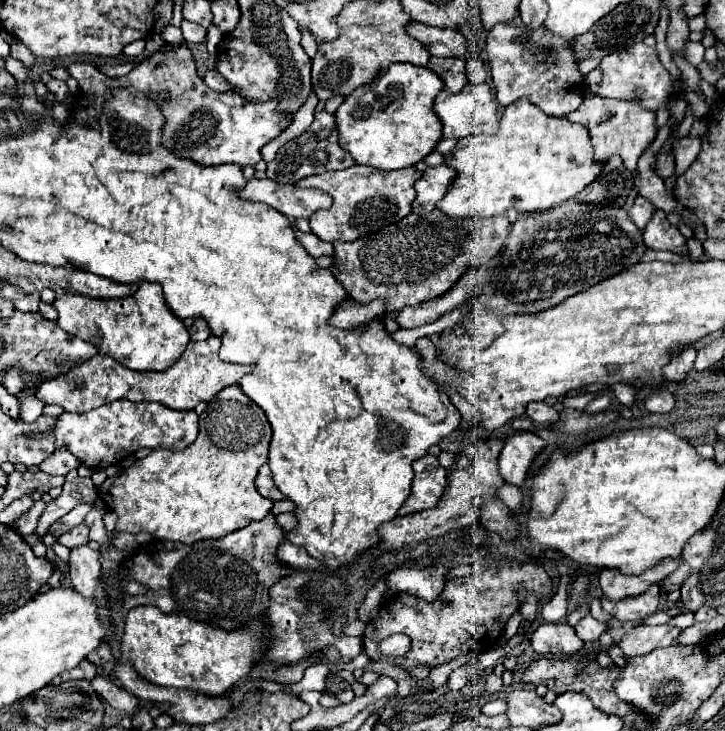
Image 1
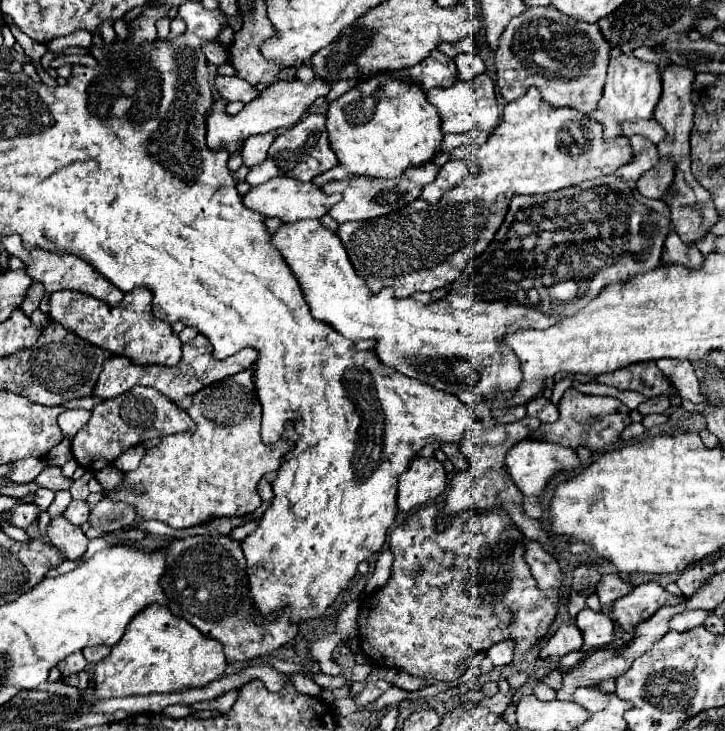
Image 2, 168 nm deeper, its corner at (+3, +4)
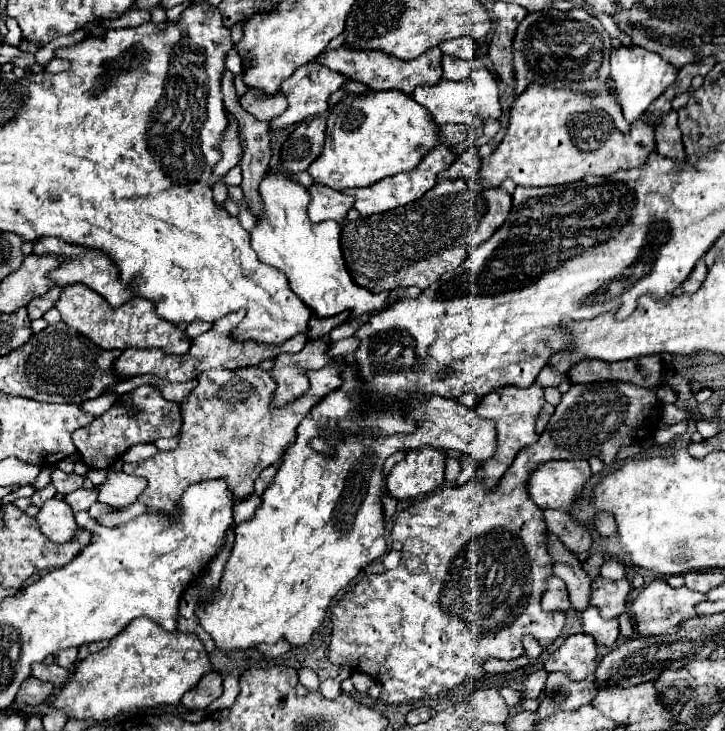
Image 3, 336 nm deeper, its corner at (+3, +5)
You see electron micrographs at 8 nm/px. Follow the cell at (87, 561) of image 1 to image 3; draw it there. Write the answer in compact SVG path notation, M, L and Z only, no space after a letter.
M48 499L36 515L40 531L54 543L66 543L74 537L78 525L74 513L64 499Z

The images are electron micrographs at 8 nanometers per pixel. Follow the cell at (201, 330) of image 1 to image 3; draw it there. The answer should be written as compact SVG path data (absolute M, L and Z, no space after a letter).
M192 321L192 323L186 327L186 333L188 333L190 337L198 337L198 335L202 335L202 333L210 331L210 329L212 329L212 323L204 323L204 321Z

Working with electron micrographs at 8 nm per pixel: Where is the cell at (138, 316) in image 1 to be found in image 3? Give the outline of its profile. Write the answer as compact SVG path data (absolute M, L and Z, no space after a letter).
M68 285L62 291L62 297L56 305L56 309L62 315L62 321L70 325L72 329L78 329L82 335L90 337L96 345L102 349L128 349L128 347L158 347L166 353L182 355L188 351L190 343L174 343L172 331L178 329L176 325L170 325L162 321L156 313L156 307L150 299L134 297L130 303L122 305L120 309L112 309L108 301L98 295L96 291L84 287L84 285Z

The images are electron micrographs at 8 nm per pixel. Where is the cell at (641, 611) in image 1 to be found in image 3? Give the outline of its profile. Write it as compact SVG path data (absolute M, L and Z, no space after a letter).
M654 579L648 587L644 587L640 591L636 601L628 609L630 609L630 613L636 619L636 629L638 629L640 635L644 635L644 637L650 637L650 635L668 635L668 633L676 633L680 629L682 621L696 617L698 613L694 611L694 607L698 603L702 603L704 599L706 599L706 595L690 591L688 587L674 589L666 581Z

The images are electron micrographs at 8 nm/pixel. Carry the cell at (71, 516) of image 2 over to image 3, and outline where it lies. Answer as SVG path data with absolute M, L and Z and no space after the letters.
M98 487L94 489L76 489L74 493L68 493L64 501L72 507L72 511L88 511L92 503L96 503Z

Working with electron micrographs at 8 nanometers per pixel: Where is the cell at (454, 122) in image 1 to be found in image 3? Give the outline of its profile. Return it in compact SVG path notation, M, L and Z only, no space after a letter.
M472 63L472 71L468 79L462 81L446 81L440 79L434 85L422 85L412 93L412 99L426 107L430 115L434 117L434 123L444 125L444 123L468 123L474 117L482 119L498 119L500 117L500 101L498 101L498 83L494 75L480 63Z

